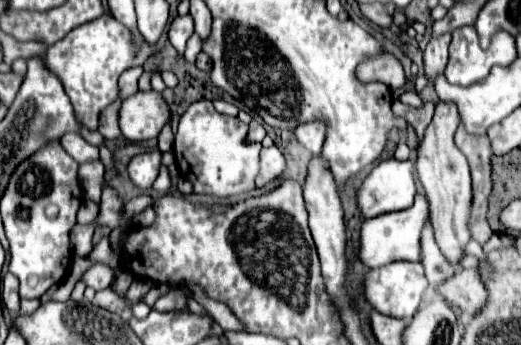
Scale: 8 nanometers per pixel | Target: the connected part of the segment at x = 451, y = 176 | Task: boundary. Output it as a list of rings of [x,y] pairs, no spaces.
[[[440,100],[436,104],[436,112],[430,126],[426,128],[424,140],[418,150],[418,160],[416,160],[418,178],[430,202],[430,216],[434,224],[436,242],[454,266],[462,258],[462,248],[470,240],[468,216],[470,216],[470,204],[472,204],[470,168],[468,168],[466,156],[454,144],[454,132],[458,124],[460,124],[460,118],[458,118],[458,108],[454,106],[454,102]]]

